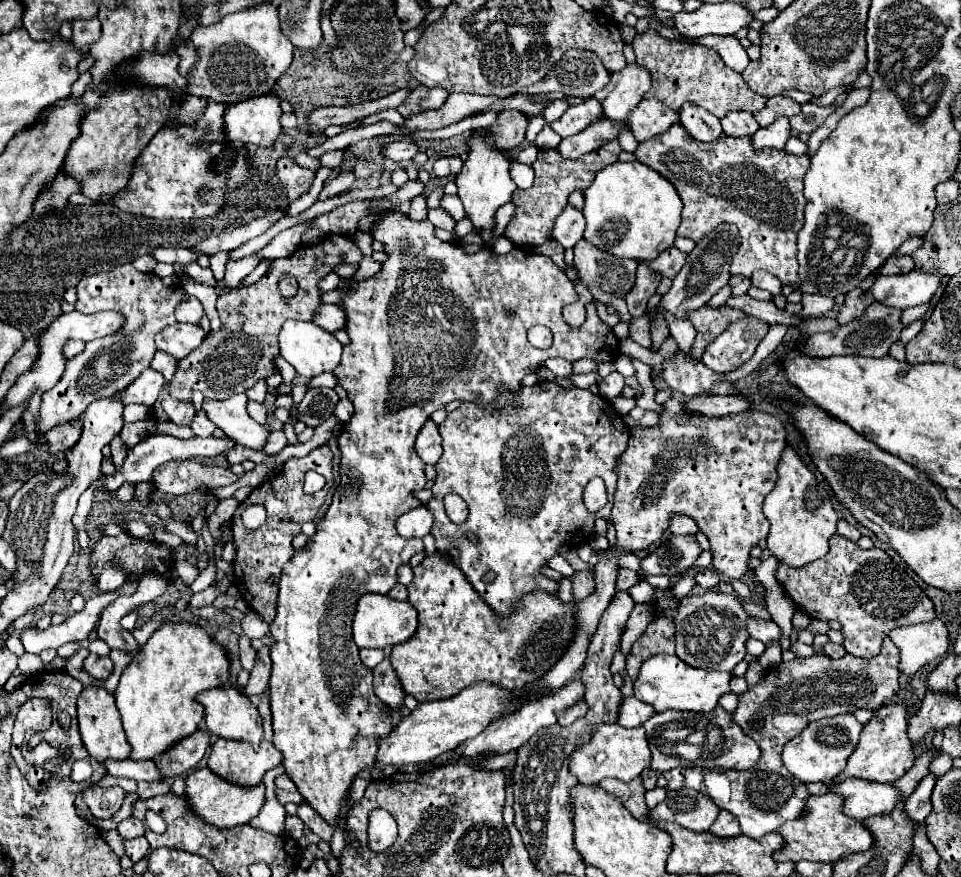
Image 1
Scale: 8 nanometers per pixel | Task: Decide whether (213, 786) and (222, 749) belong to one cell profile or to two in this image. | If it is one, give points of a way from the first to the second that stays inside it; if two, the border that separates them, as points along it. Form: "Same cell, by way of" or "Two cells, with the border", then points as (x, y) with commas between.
Two cells, with the border (208, 766), (214, 775), (225, 779), (228, 783), (233, 783), (246, 789), (252, 789), (252, 787), (263, 784)

